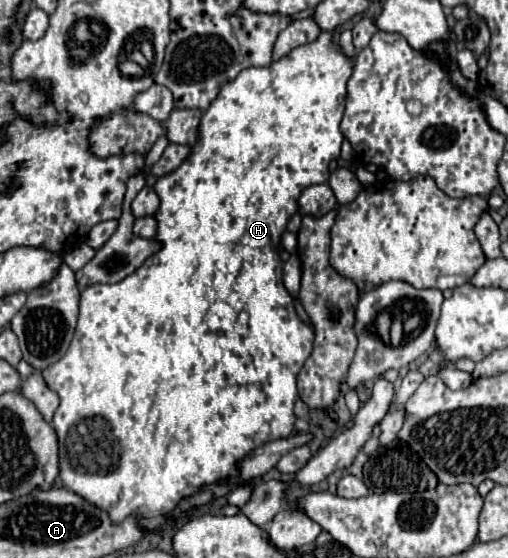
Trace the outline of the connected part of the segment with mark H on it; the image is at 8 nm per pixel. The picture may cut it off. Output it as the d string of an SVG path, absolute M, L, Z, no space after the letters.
M323 31L317 41L293 49L289 57L281 59L279 63L271 63L269 67L249 67L241 71L233 81L223 85L217 99L201 117L199 141L193 145L189 159L185 159L177 171L163 175L155 183L155 191L161 199L161 207L155 215L159 221L155 239L161 241L163 247L123 281L109 287L91 285L81 293L79 323L69 351L41 373L45 385L61 399L51 421L59 439L59 479L65 489L81 495L85 501L109 513L113 523L121 523L125 517L135 515L145 531L157 531L173 521L165 519L165 515L173 511L173 503L177 503L181 495L193 495L193 491L197 491L197 487L205 487L205 483L221 483L237 477L237 463L249 455L249 451L261 447L259 443L291 435L295 423L293 405L297 401L295 379L305 359L311 355L313 331L301 319L297 319L293 299L283 287L283 261L279 257L279 243L281 233L287 227L285 223L297 211L299 195L311 185L327 183L329 161L339 159L343 141L339 123L345 109L345 87L351 71L353 61L333 45L331 33Z

